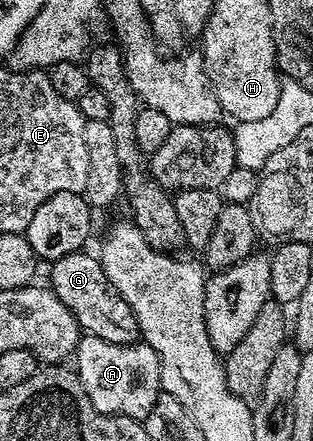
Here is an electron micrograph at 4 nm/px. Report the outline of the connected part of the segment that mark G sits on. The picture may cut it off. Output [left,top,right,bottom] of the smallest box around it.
[48,252,140,345]

